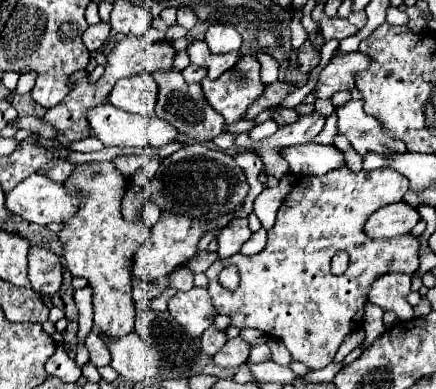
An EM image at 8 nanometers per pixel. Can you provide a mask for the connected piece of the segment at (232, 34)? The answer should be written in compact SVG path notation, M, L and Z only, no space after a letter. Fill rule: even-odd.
M212 24L206 30L206 44L214 54L224 54L232 50L240 50L242 36L234 26L228 24Z

